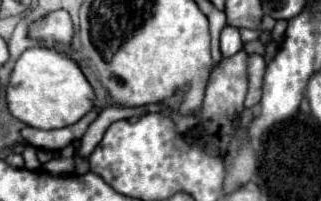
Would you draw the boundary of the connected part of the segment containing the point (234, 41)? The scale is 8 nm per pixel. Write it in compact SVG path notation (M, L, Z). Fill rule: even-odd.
M225 25L223 31L221 31L221 53L223 53L223 57L235 55L239 49L243 49L239 29L231 27L231 25Z

